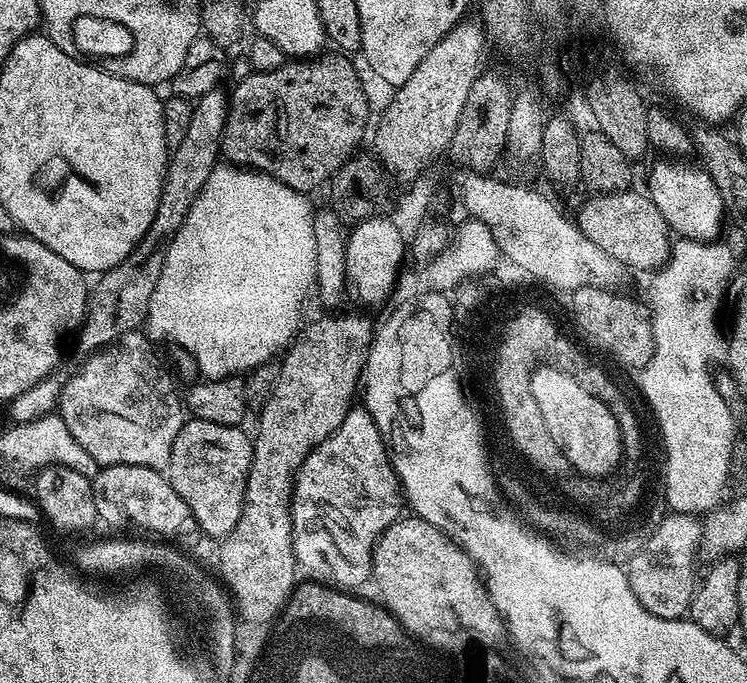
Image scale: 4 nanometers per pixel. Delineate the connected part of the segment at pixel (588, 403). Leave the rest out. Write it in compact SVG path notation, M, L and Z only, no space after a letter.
M537 366L530 378L530 387L534 392L535 401L542 410L542 418L546 427L553 435L554 441L565 454L569 465L580 471L584 478L608 478L619 469L622 459L622 445L620 442L620 427L615 415L610 412L602 401L599 401L590 390L586 390L578 381L568 373L564 373L555 366Z

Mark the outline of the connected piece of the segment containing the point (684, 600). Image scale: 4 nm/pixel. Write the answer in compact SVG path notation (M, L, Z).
M667 513L667 517L644 539L640 550L625 566L627 580L638 602L654 614L667 620L687 615L698 583L694 566L696 550L703 539L703 525L693 513Z

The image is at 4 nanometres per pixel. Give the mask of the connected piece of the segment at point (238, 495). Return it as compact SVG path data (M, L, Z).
M188 418L185 419L182 430L178 430L178 438L174 438L174 450L170 450L170 462L166 469L170 486L174 486L178 498L182 498L186 506L190 506L190 514L194 514L200 532L213 536L216 542L223 541L224 537L230 534L230 530L234 530L242 514L248 471L252 461L252 440L249 433L247 436L242 429L240 426Z

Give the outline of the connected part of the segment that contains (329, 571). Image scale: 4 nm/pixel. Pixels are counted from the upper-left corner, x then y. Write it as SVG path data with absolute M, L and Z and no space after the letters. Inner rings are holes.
M353 406L346 414L342 426L326 438L312 453L302 462L302 466L296 472L296 481L292 484L292 552L296 556L296 563L301 569L308 571L307 575L313 580L333 585L341 590L360 590L360 587L370 580L372 570L372 547L376 545L376 539L385 532L395 520L401 519L400 504L402 508L402 489L400 480L396 477L396 471L392 469L390 453L385 445L384 437L380 435L374 418L363 406Z

